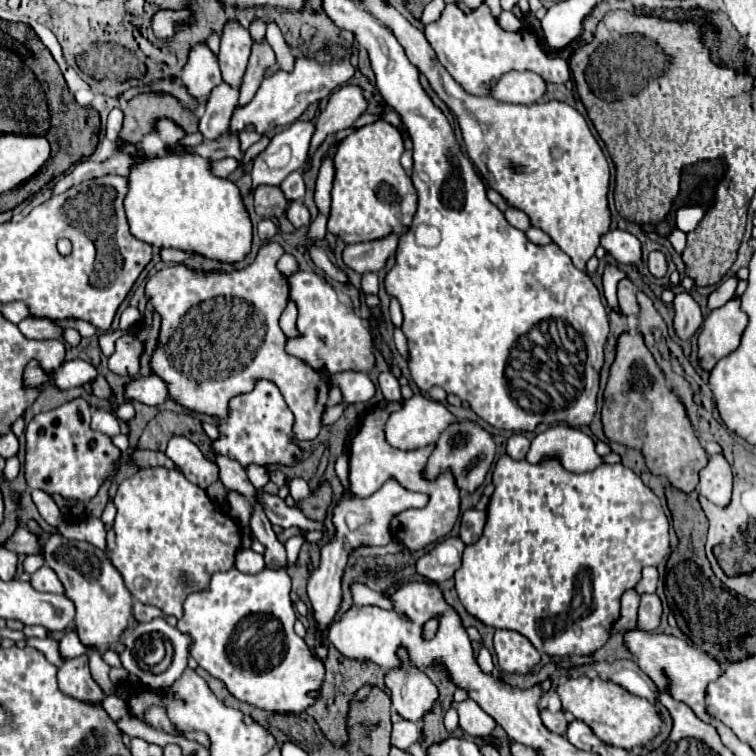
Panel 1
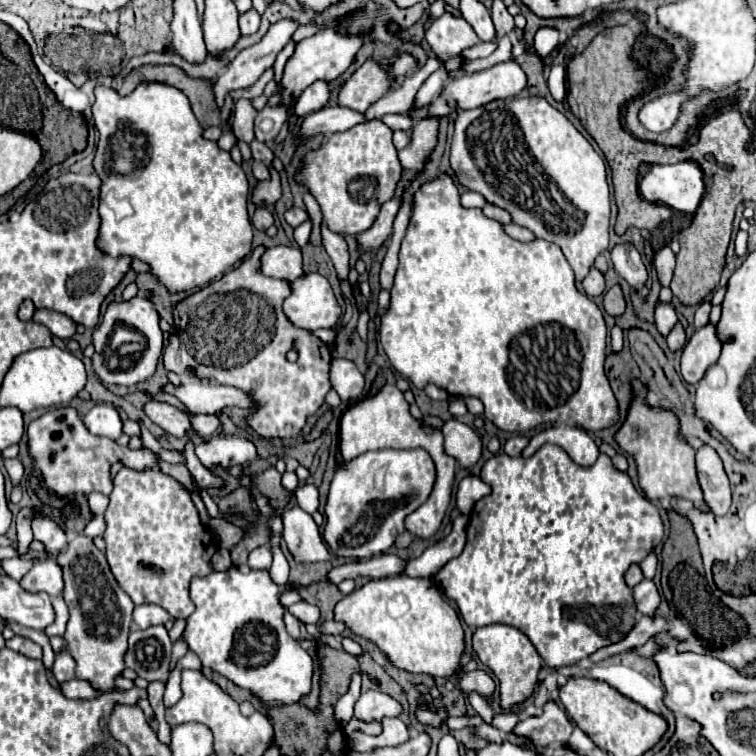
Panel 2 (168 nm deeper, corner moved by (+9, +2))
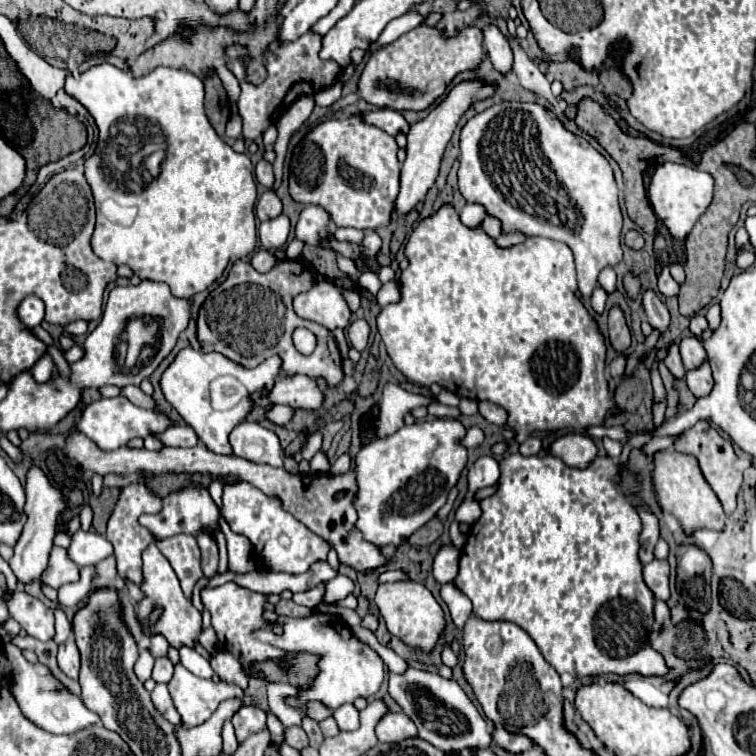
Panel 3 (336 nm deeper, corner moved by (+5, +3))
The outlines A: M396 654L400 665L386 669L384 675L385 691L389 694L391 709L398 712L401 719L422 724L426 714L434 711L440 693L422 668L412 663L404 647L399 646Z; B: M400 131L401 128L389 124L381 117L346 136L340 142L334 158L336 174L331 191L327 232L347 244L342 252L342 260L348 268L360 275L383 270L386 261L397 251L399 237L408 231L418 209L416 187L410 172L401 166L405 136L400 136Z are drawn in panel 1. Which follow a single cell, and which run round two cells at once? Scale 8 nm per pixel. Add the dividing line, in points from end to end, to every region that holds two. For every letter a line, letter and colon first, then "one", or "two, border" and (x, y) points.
A: one
B: two, border (399, 236), (396, 233), (390, 233), (386, 237), (379, 239), (347, 245)

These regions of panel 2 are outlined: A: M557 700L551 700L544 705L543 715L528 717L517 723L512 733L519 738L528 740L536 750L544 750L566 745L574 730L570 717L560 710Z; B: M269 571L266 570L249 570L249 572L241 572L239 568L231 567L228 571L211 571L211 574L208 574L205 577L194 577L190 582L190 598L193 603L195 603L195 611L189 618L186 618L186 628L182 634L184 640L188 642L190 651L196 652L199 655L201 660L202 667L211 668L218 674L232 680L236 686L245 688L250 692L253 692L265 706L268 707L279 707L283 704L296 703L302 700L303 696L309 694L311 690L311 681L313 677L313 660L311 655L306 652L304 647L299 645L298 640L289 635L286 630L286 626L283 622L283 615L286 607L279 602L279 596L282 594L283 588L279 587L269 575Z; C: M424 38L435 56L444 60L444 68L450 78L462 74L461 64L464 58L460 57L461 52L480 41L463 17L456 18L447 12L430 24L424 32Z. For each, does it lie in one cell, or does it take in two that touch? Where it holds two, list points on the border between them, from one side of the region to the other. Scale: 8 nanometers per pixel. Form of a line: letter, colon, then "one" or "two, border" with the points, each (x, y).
A: one
B: one
C: one

